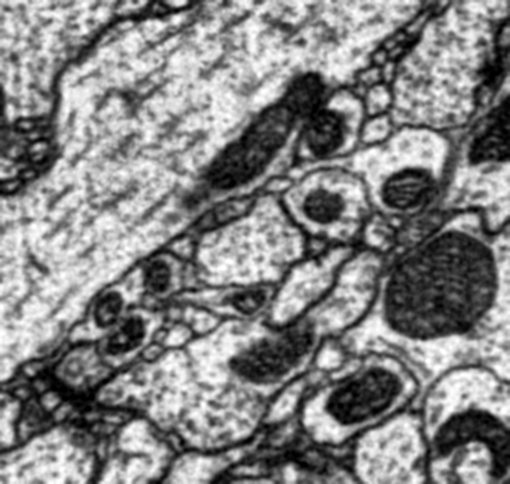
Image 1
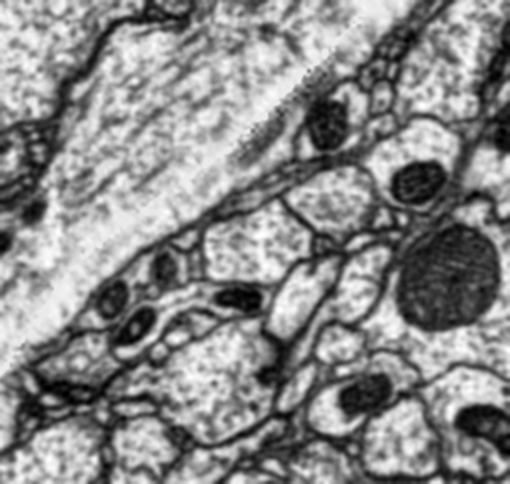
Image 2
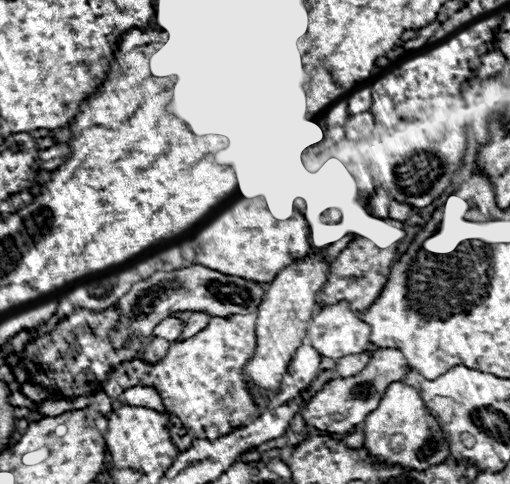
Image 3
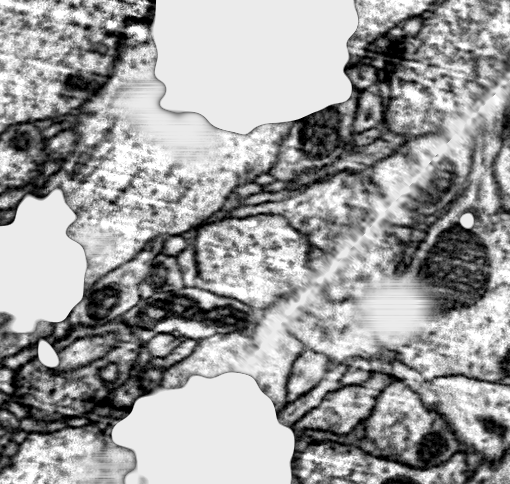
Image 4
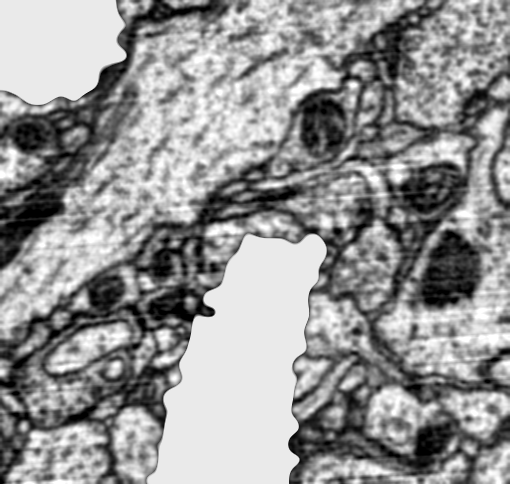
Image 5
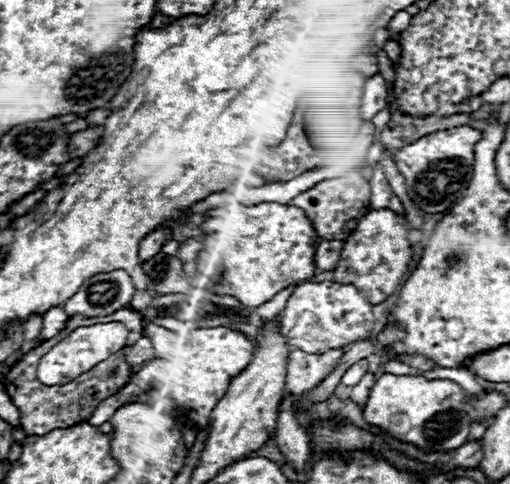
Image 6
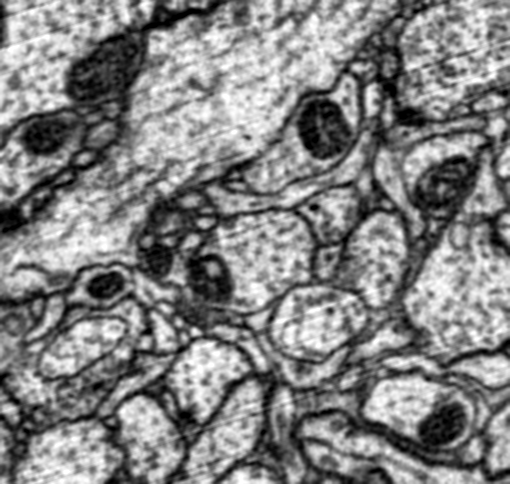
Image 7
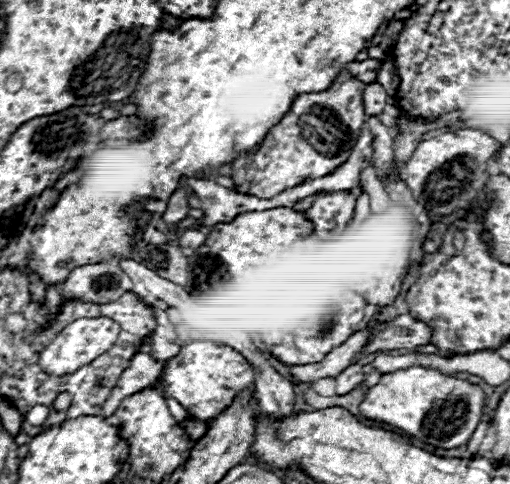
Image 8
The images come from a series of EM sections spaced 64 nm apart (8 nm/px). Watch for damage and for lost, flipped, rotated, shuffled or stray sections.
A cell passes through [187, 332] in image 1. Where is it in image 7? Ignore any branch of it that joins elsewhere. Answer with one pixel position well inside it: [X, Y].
[166, 338]

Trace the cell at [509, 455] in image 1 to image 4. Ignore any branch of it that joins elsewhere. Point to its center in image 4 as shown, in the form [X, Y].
[488, 417]

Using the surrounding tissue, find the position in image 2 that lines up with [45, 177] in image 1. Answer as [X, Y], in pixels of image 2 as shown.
[40, 182]

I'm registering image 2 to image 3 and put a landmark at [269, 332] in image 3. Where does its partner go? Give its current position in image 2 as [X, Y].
[273, 340]

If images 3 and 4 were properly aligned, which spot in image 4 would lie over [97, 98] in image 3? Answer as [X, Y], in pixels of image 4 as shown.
[93, 88]

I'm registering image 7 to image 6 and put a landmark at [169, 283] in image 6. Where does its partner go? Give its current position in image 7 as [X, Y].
[171, 277]

